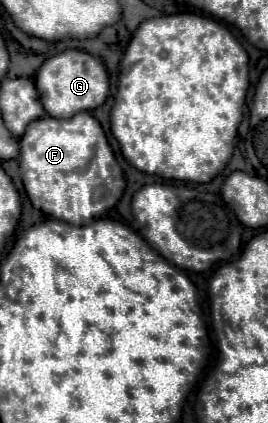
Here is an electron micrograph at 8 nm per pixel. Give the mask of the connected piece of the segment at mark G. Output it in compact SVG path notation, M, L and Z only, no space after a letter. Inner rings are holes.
M66 49L42 63L36 77L36 89L40 91L42 105L50 117L72 117L78 111L92 111L106 101L108 73L100 59L82 49Z

